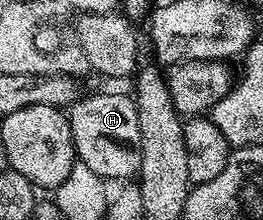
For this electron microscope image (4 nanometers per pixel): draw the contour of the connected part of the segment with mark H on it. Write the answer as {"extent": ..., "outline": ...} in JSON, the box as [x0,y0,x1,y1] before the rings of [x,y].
{"extent":[67,93,140,183],"outline":[[[93,93],[90,97],[78,96],[77,100],[68,106],[67,116],[78,162],[86,164],[102,179],[111,179],[117,181],[116,183],[136,178],[140,174],[139,115],[137,102],[130,94],[129,97],[125,93]]]}

